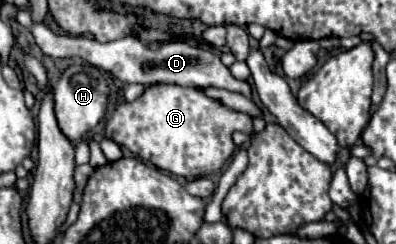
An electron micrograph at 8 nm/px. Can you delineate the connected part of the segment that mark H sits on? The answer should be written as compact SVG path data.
M75 64L69 66L61 78L53 84L53 100L55 100L55 116L61 132L73 140L83 140L105 116L109 104L109 84L105 74L91 64Z

